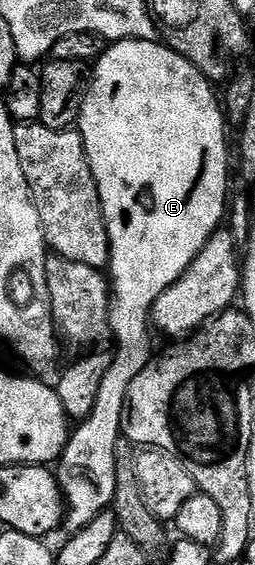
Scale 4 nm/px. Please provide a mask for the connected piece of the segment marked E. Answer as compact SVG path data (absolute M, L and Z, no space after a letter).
M123 38L120 42L111 43L101 53L95 63L94 73L88 84L88 92L84 95L78 129L84 141L86 156L90 160L90 168L94 172L94 180L98 184L100 207L104 213L108 239L110 240L110 260L106 270L110 275L112 293L109 311L110 334L113 339L116 337L116 355L111 355L108 371L102 376L102 384L98 387L98 400L94 400L94 410L69 433L66 448L60 453L54 466L56 483L60 485L60 493L64 495L66 526L69 526L69 531L72 532L86 528L100 513L107 511L114 500L114 488L116 487L114 448L122 437L124 407L128 405L128 389L134 376L138 376L138 372L142 372L145 365L140 357L144 354L144 341L148 338L148 326L150 330L152 306L158 300L158 296L162 296L166 292L166 288L173 286L188 271L190 264L198 256L198 252L202 252L202 248L211 240L213 234L221 229L223 222L220 221L223 218L225 221L226 218L226 207L230 202L230 193L228 194L228 134L224 131L226 116L222 111L221 99L218 97L217 91L215 94L212 90L215 89L208 77L202 72L198 72L198 68L194 68L194 64L190 64L190 60L183 58L181 54L163 41L147 42L141 38Z

